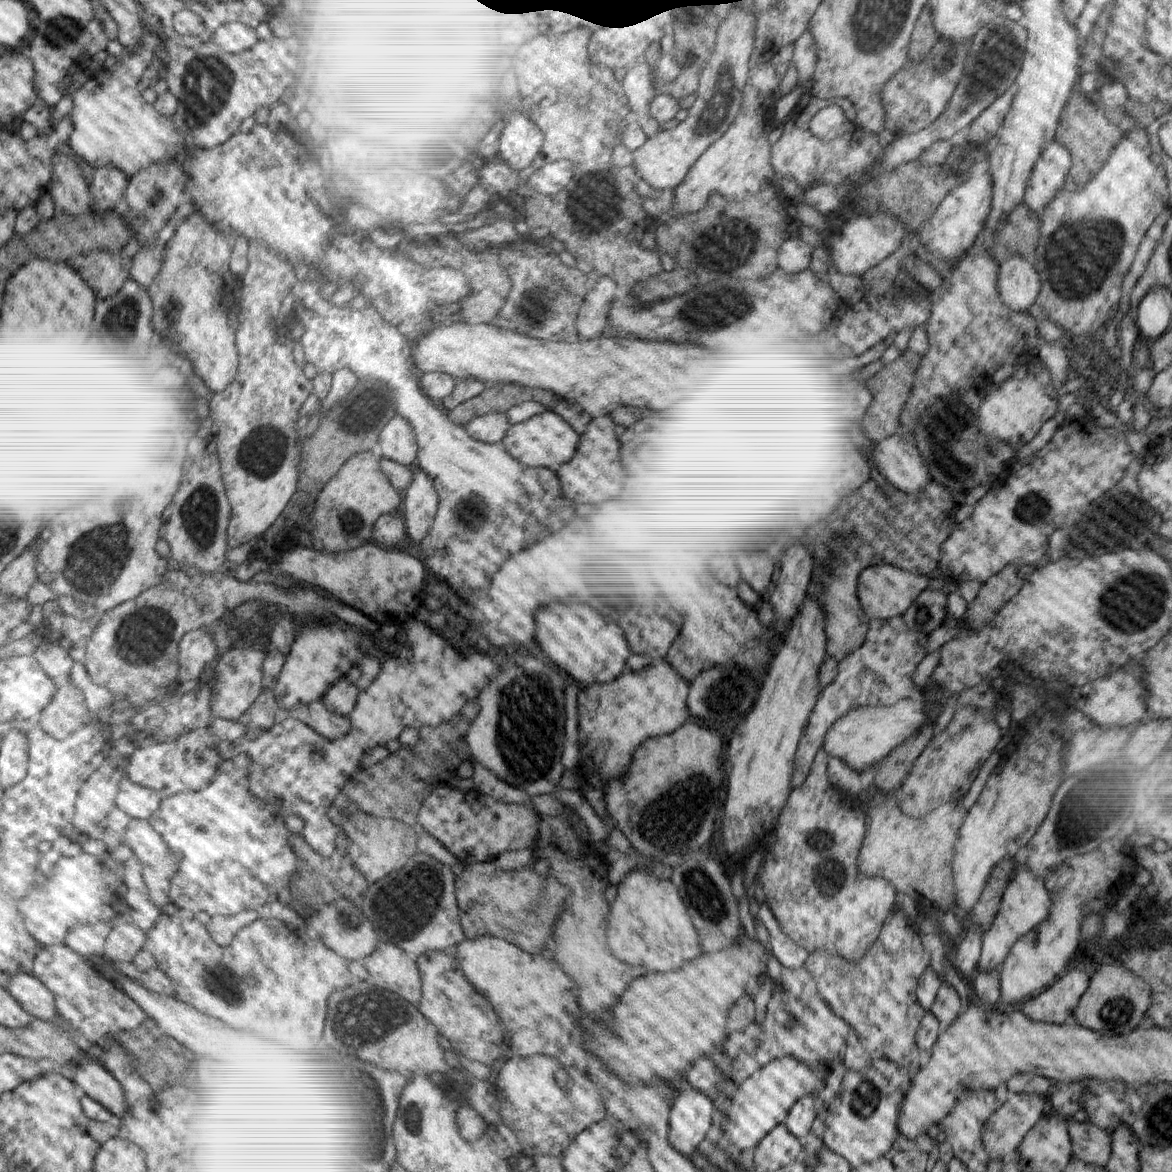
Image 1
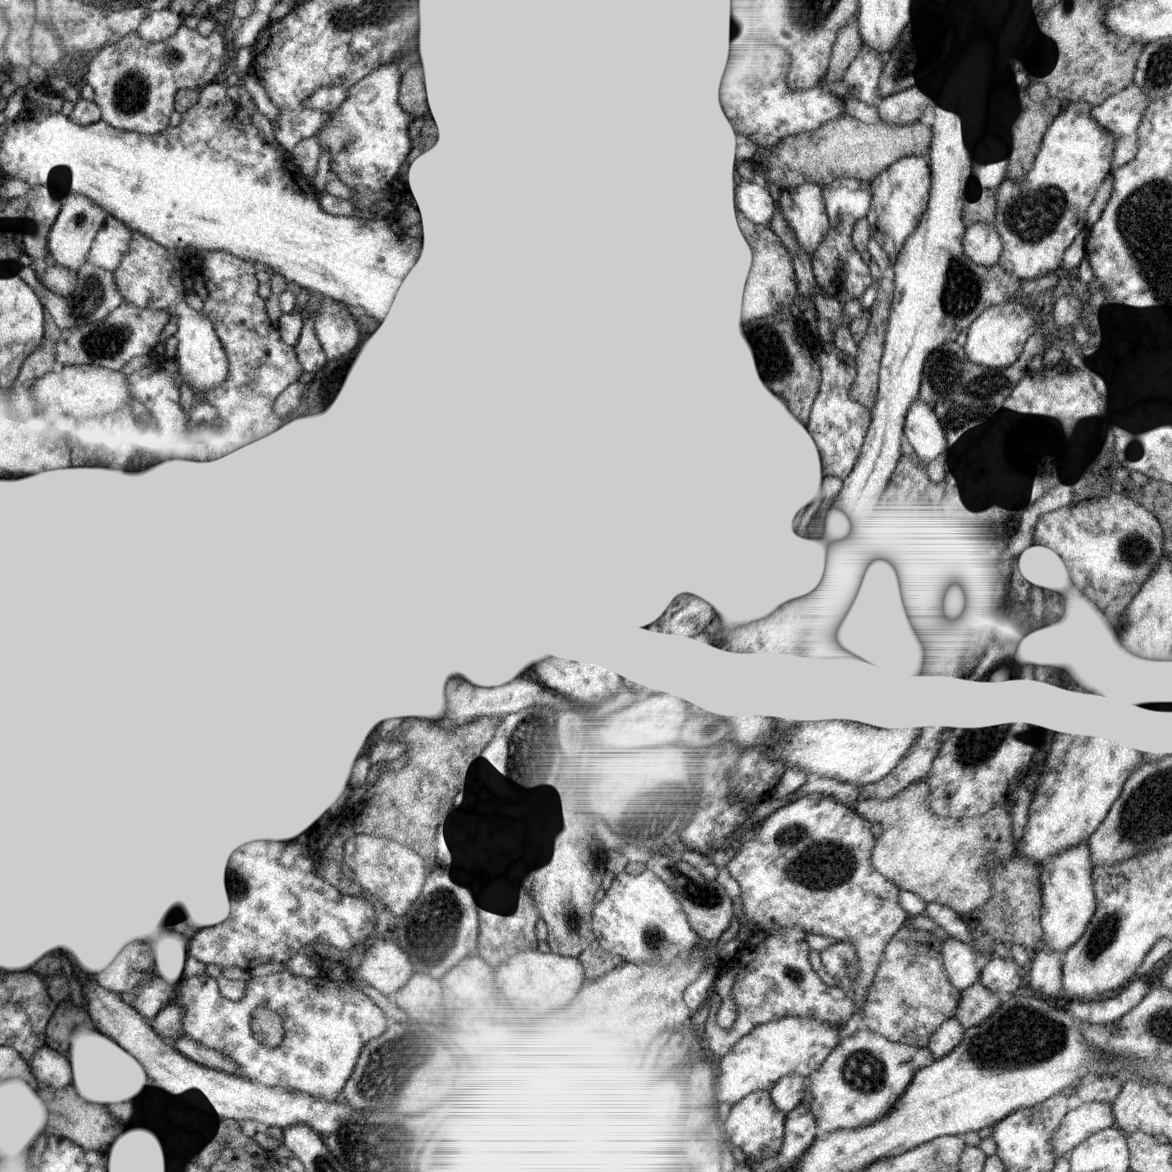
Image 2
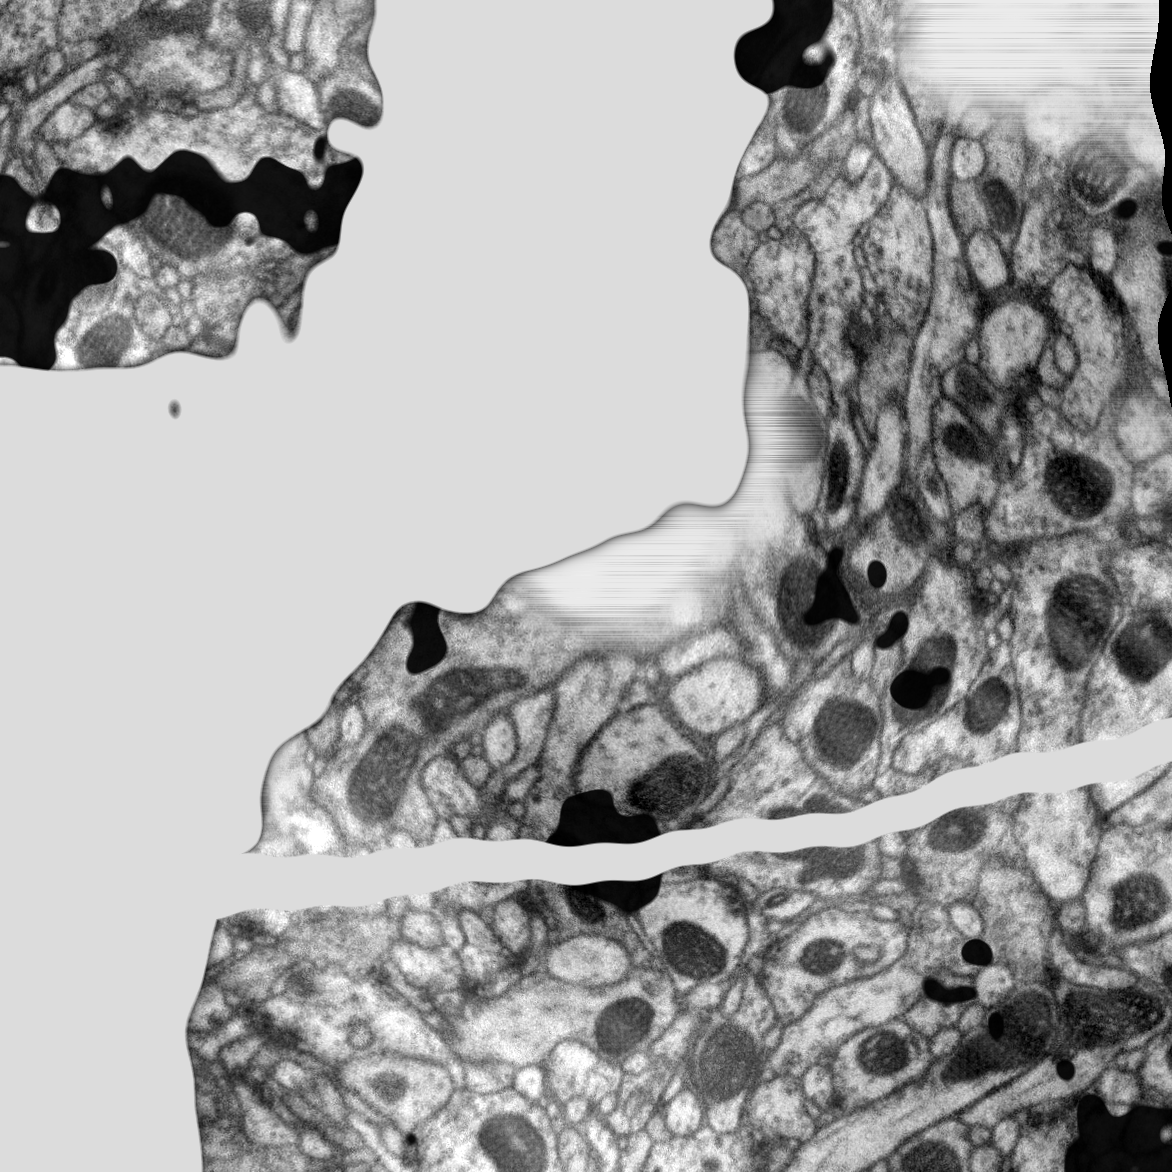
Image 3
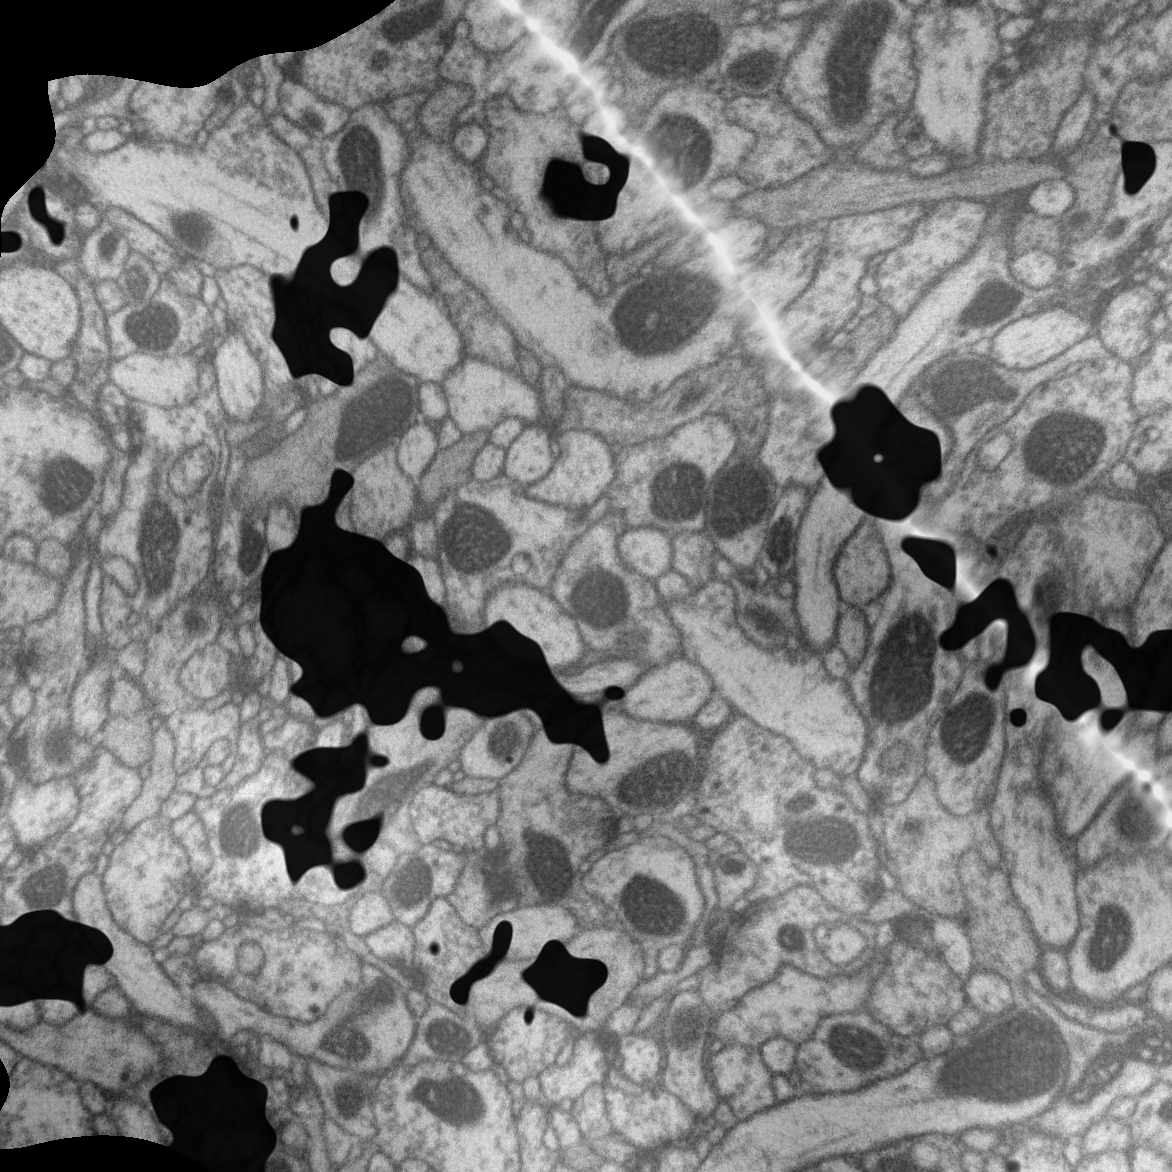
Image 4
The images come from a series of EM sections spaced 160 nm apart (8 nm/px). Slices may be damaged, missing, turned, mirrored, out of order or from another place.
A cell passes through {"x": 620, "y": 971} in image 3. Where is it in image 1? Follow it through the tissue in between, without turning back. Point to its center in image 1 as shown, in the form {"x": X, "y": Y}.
{"x": 535, "y": 998}

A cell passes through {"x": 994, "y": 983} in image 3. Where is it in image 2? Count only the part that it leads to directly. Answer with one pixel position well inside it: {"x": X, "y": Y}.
{"x": 1000, "y": 975}

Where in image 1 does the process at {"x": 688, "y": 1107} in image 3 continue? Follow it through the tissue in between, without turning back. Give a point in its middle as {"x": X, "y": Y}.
{"x": 693, "y": 1115}

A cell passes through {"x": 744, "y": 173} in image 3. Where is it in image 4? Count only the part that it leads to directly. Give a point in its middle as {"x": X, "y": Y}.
{"x": 788, "y": 151}

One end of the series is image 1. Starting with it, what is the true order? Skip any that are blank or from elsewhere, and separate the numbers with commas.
1, 2, 4, 3

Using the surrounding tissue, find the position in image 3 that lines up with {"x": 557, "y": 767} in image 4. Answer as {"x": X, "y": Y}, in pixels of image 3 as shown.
{"x": 574, "y": 762}

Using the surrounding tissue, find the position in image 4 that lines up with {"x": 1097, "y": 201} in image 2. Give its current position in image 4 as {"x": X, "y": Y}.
{"x": 1158, "y": 227}

